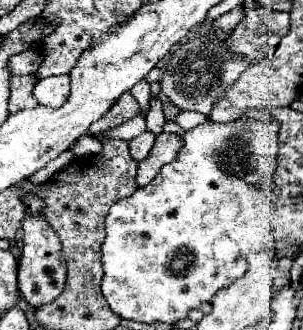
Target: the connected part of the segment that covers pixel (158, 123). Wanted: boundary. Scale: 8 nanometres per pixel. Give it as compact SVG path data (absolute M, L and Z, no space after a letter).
M152 96L150 98L150 110L146 114L146 124L150 128L150 132L154 134L160 134L162 132L162 126L164 126L164 112L162 112L162 102L158 96Z

